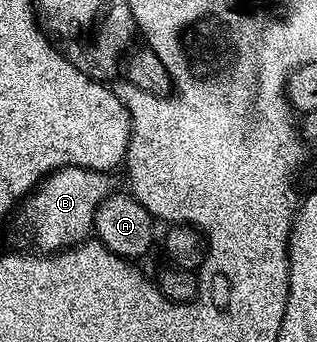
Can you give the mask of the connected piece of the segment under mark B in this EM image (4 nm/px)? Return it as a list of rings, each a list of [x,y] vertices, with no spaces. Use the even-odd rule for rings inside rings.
[[[69,165],[55,169],[39,189],[34,190],[23,204],[24,221],[34,241],[33,248],[46,255],[72,249],[91,236],[100,203],[110,196],[112,186],[105,172]]]

